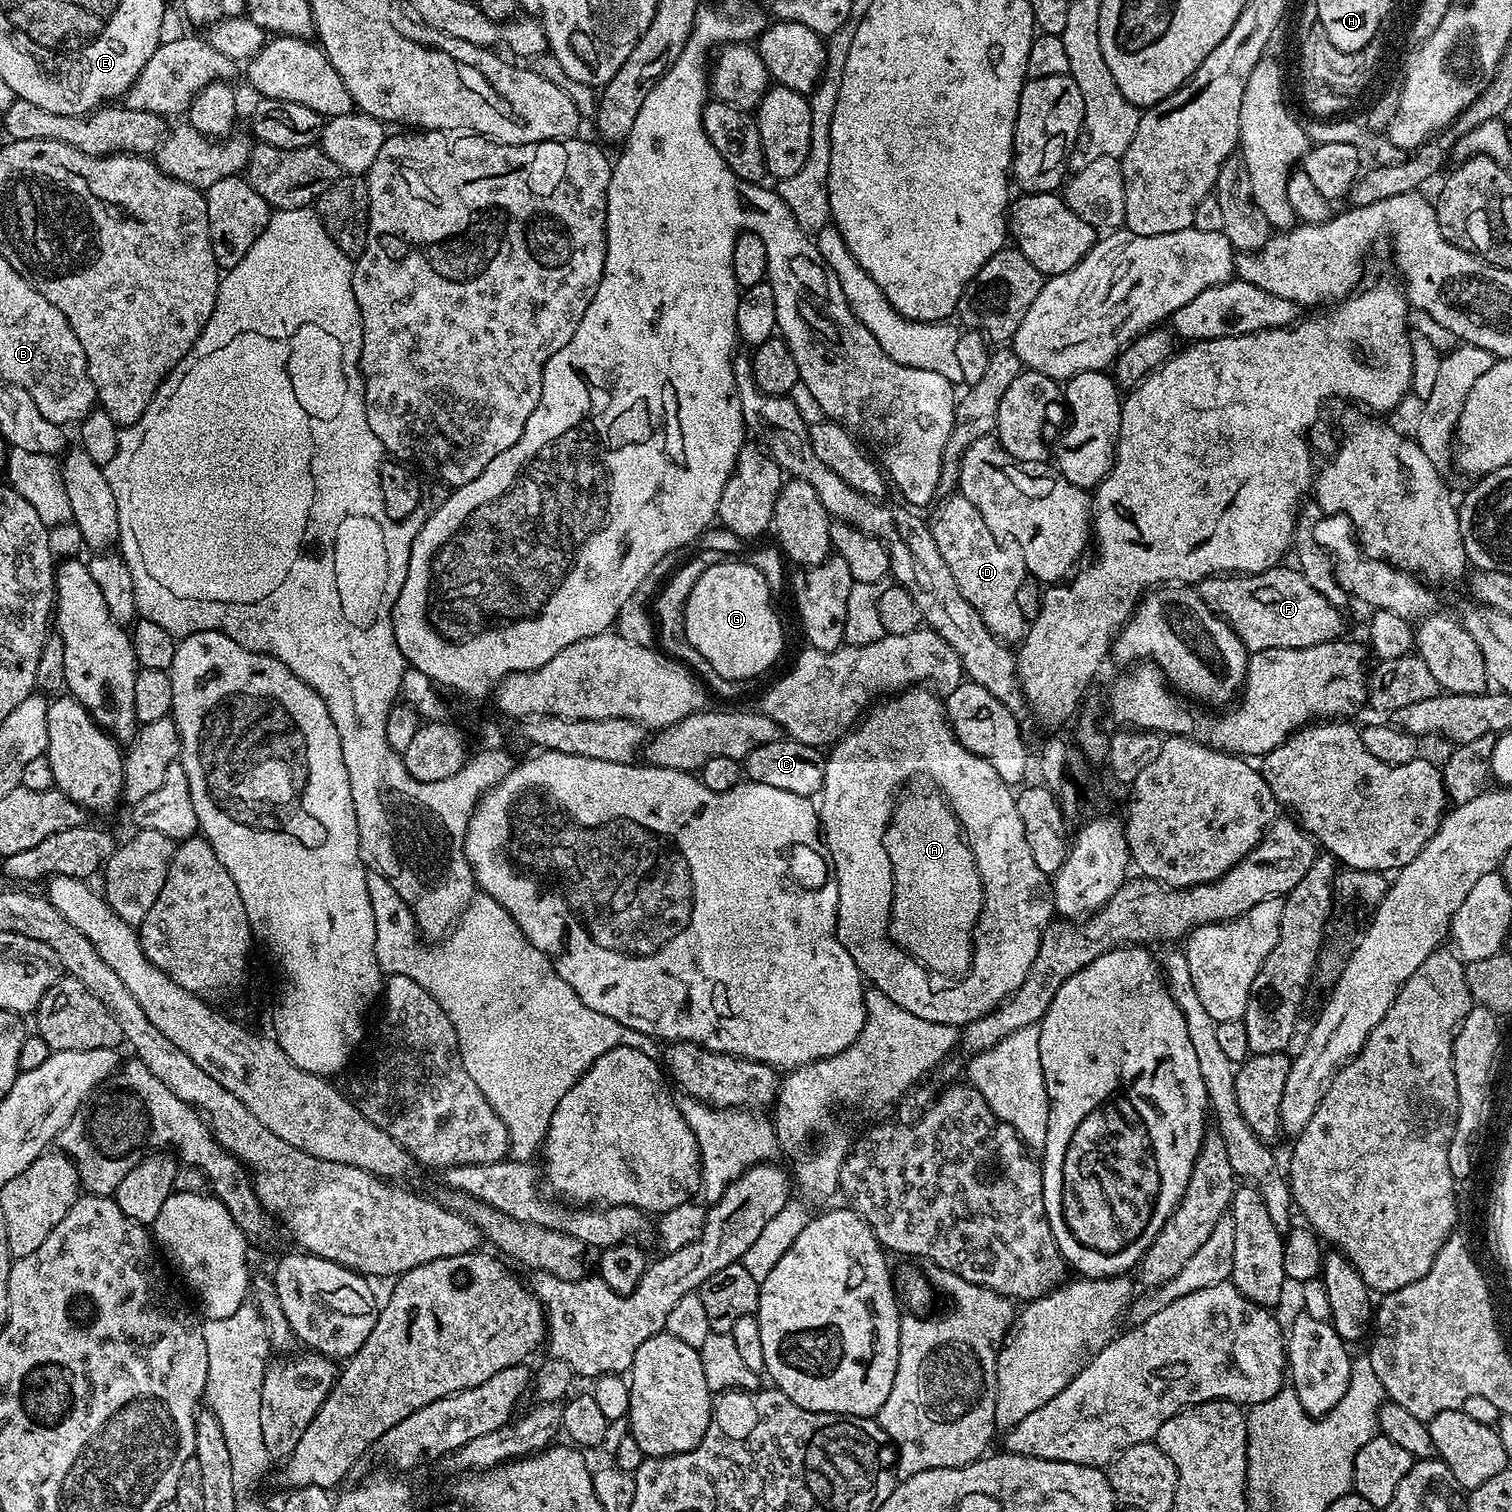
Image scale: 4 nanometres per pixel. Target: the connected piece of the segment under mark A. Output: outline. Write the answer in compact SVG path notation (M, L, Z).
M931 791L901 795L892 810L888 829L884 831L884 849L890 858L894 882L890 935L929 973L937 977L960 978L972 967L972 937L984 911L984 884L980 881L980 871L960 827L960 820L943 795L939 791Z

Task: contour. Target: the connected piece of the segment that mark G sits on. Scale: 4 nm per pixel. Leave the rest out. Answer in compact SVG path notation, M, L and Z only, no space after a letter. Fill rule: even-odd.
M725 559L718 564L709 564L706 574L694 582L694 590L690 590L690 598L684 611L684 629L686 638L722 678L733 682L748 680L751 676L760 676L780 656L784 648L784 628L780 625L780 616L772 609L774 594L768 589L766 578L754 570L750 562L739 564L736 560Z

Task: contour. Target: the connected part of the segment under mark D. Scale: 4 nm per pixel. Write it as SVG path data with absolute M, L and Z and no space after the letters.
M952 494L938 504L931 509L932 520L930 516L934 546L938 546L938 554L946 558L946 566L950 566L962 598L978 610L982 622L986 622L988 629L1000 640L1023 641L1026 621L1015 602L1018 586L1026 575L1019 548L1011 542L1002 542L1001 537L986 526L986 518L978 514L974 502L964 496Z

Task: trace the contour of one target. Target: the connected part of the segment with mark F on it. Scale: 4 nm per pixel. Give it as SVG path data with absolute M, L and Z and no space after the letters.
M1277 566L1268 568L1265 572L1251 574L1217 574L1207 580L1199 581L1198 591L1202 602L1211 612L1216 613L1240 635L1240 641L1249 653L1275 648L1305 648L1321 644L1327 640L1335 640L1341 635L1344 620L1341 609L1335 608L1322 594L1314 590L1303 574L1295 567Z

